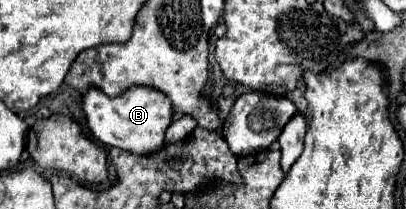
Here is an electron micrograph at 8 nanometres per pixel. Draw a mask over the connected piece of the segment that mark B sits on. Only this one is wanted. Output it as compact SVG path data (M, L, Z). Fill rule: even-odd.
M133 85L113 99L97 89L91 89L83 95L83 107L87 107L87 123L99 143L107 147L119 147L135 155L149 155L151 151L157 151L157 147L163 147L165 131L175 117L167 95L163 95L159 89L143 85Z

